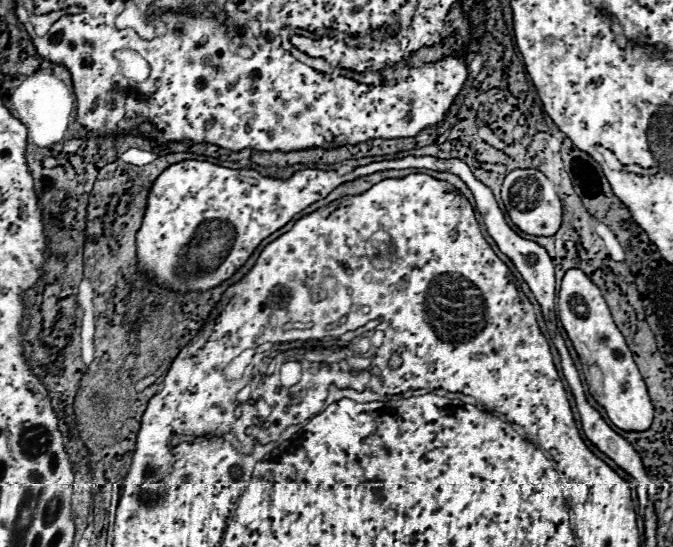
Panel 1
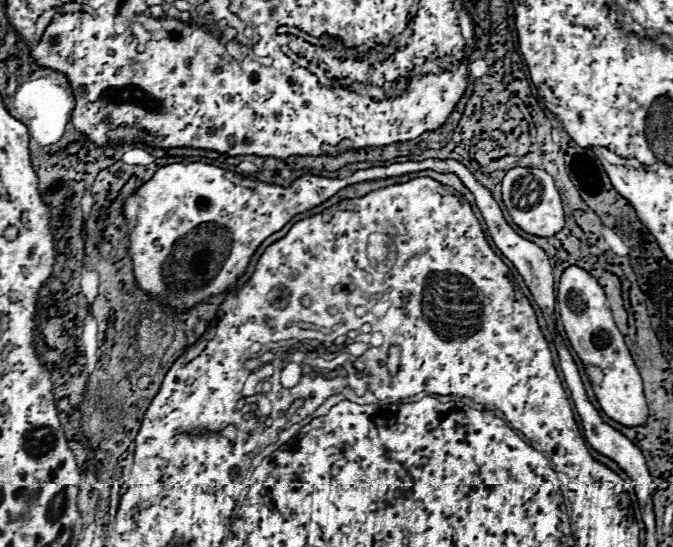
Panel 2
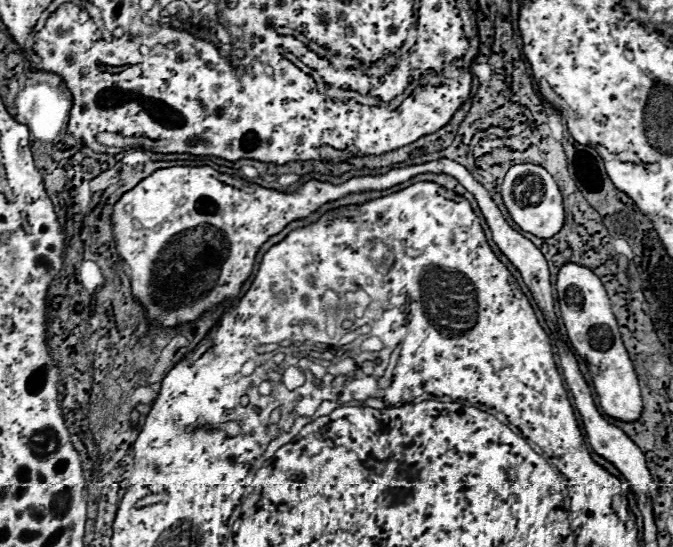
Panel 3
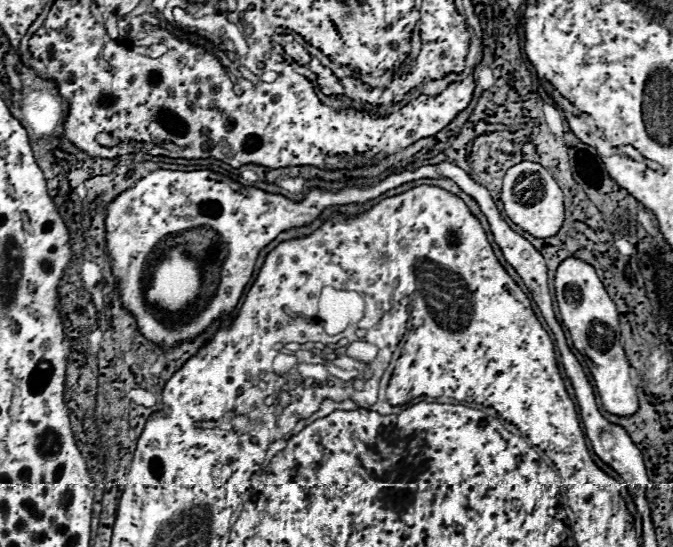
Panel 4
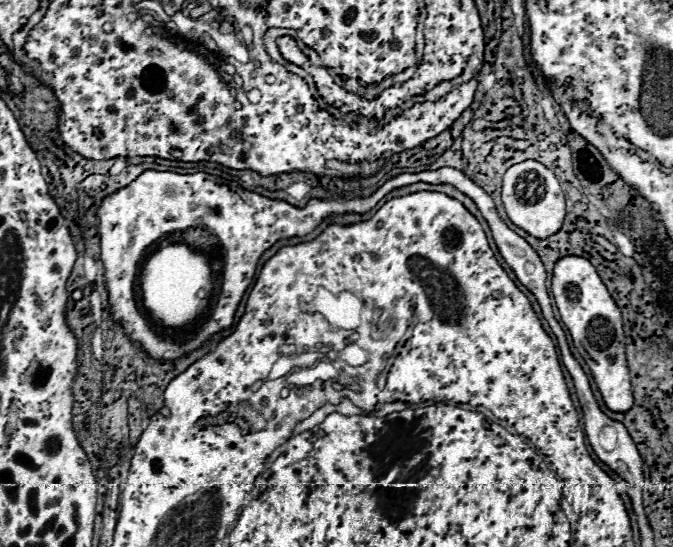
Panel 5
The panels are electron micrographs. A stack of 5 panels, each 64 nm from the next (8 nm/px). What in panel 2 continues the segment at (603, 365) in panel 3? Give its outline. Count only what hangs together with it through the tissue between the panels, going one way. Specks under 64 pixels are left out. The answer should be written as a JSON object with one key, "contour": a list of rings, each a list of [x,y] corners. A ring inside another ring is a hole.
{"contour":[[[570,266],[564,270],[560,278],[558,306],[566,336],[572,348],[576,350],[578,358],[584,362],[586,368],[596,366],[602,372],[602,382],[592,386],[600,408],[606,412],[606,416],[620,422],[622,426],[628,428],[644,426],[648,420],[648,404],[642,394],[642,378],[624,344],[624,336],[618,332],[612,320],[612,312],[606,306],[606,296],[602,286],[586,270]]]}

